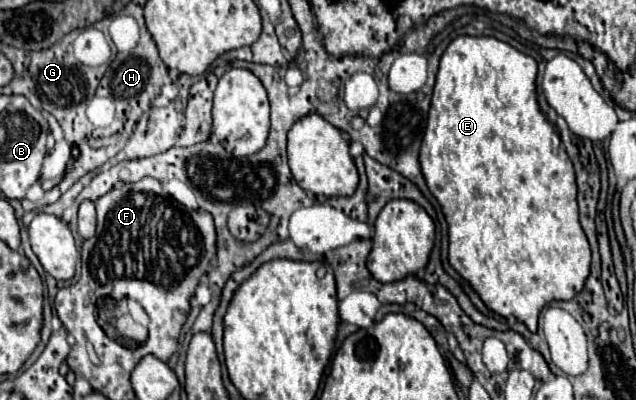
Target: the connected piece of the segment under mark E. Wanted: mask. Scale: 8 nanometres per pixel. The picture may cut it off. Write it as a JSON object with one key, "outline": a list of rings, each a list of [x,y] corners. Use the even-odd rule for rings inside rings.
{"outline":[[[459,36],[455,38],[447,50],[441,56],[431,108],[429,108],[429,120],[427,130],[421,142],[419,152],[419,164],[421,172],[425,176],[425,182],[429,186],[429,192],[437,198],[443,216],[447,220],[449,230],[449,264],[455,272],[465,278],[471,288],[479,294],[479,298],[485,302],[485,306],[499,316],[515,316],[519,322],[523,322],[531,332],[537,332],[537,318],[539,312],[553,300],[571,300],[575,294],[579,294],[585,286],[585,280],[591,274],[591,250],[589,242],[579,226],[579,208],[577,208],[577,184],[575,184],[575,170],[573,164],[565,152],[565,146],[561,144],[559,134],[549,124],[549,120],[543,116],[537,104],[535,96],[535,76],[537,76],[537,62],[531,56],[525,56],[523,52],[515,50],[507,42],[501,42],[493,36]]]}

